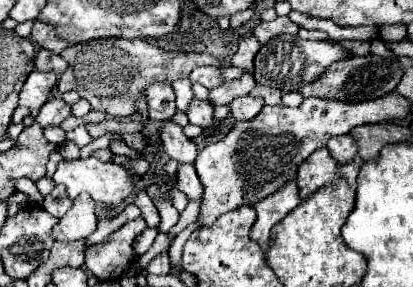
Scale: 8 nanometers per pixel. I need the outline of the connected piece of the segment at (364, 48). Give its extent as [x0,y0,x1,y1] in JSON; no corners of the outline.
[340,41,370,56]

